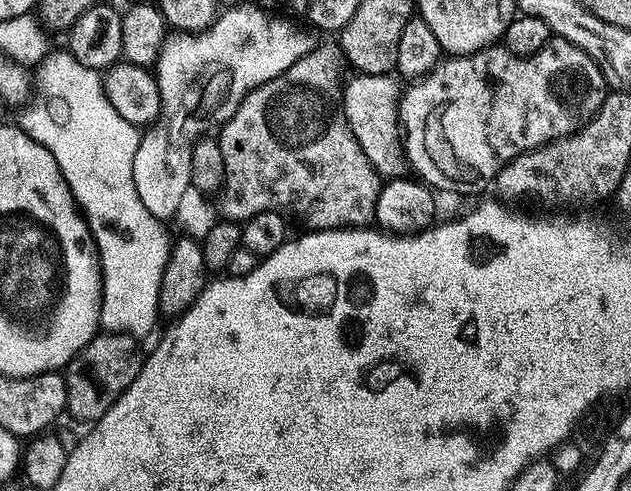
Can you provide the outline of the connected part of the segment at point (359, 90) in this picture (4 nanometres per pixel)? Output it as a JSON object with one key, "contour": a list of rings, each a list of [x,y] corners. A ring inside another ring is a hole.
{"contour":[[[356,73],[353,76],[344,90],[344,112],[347,113],[348,124],[358,145],[362,145],[362,153],[366,153],[372,168],[385,180],[407,176],[410,168],[408,156],[404,154],[400,121],[402,87],[392,80],[391,74],[362,75]]]}

